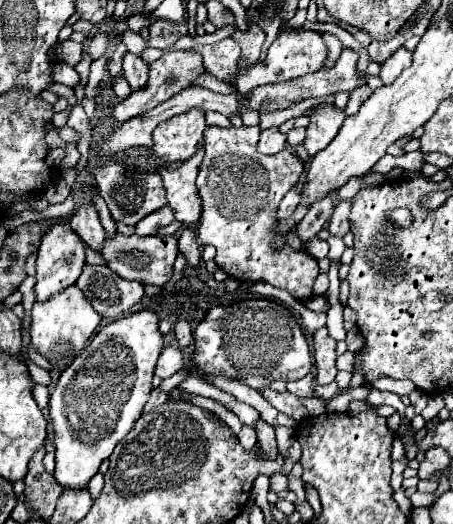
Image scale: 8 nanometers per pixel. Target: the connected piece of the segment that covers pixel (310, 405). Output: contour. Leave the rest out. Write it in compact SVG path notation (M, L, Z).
M317 396L303 399L301 403L303 404L303 406L305 406L305 408L307 408L311 417L327 413L327 410L325 408L325 401L321 400Z

